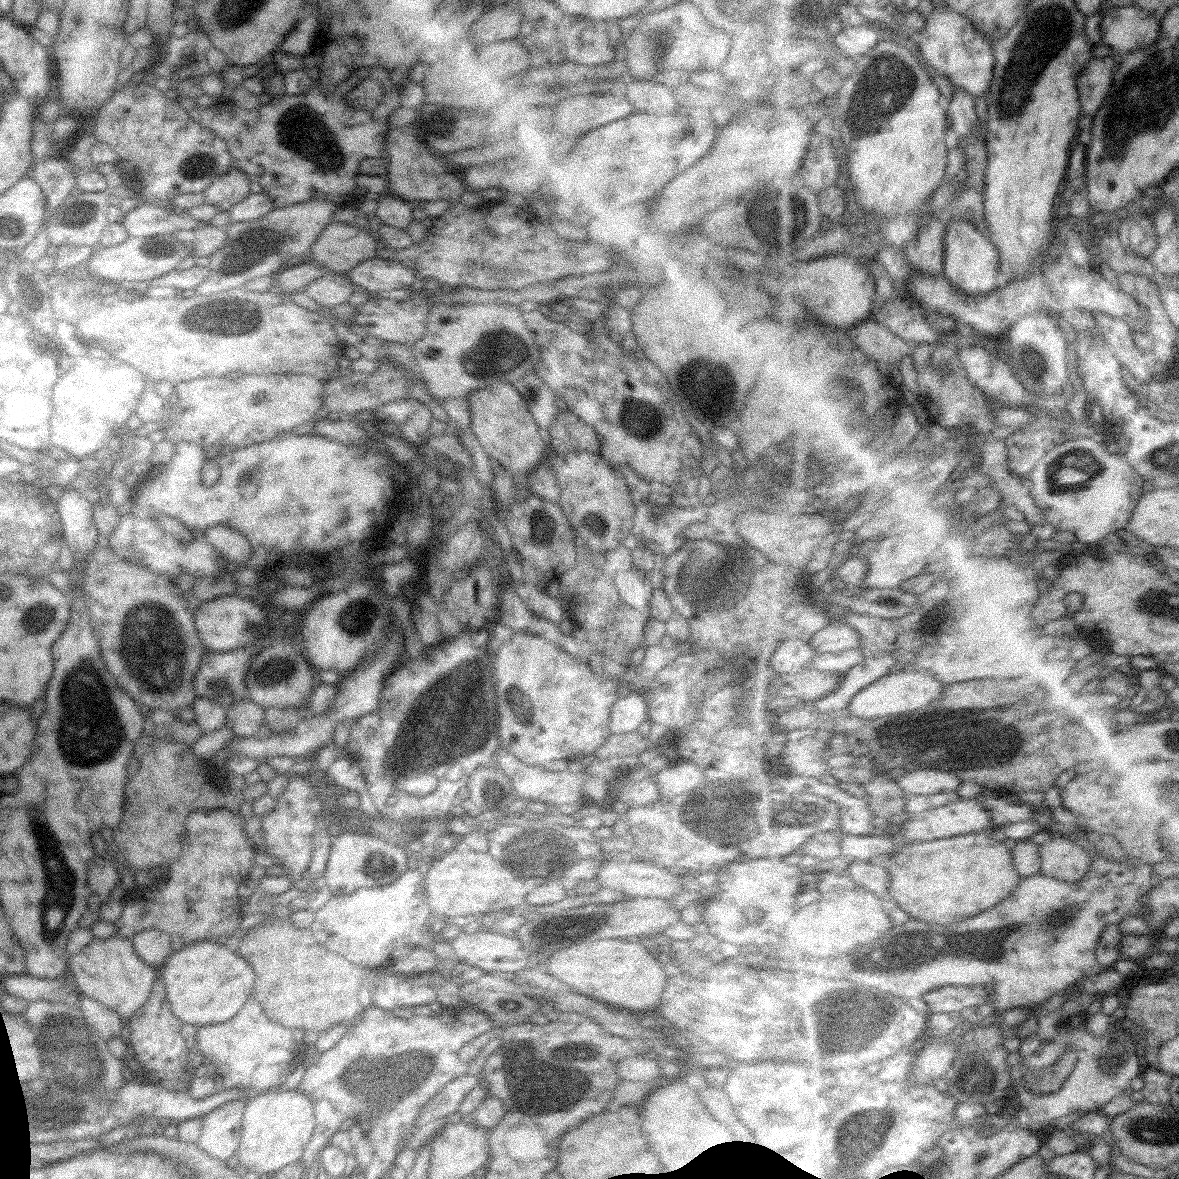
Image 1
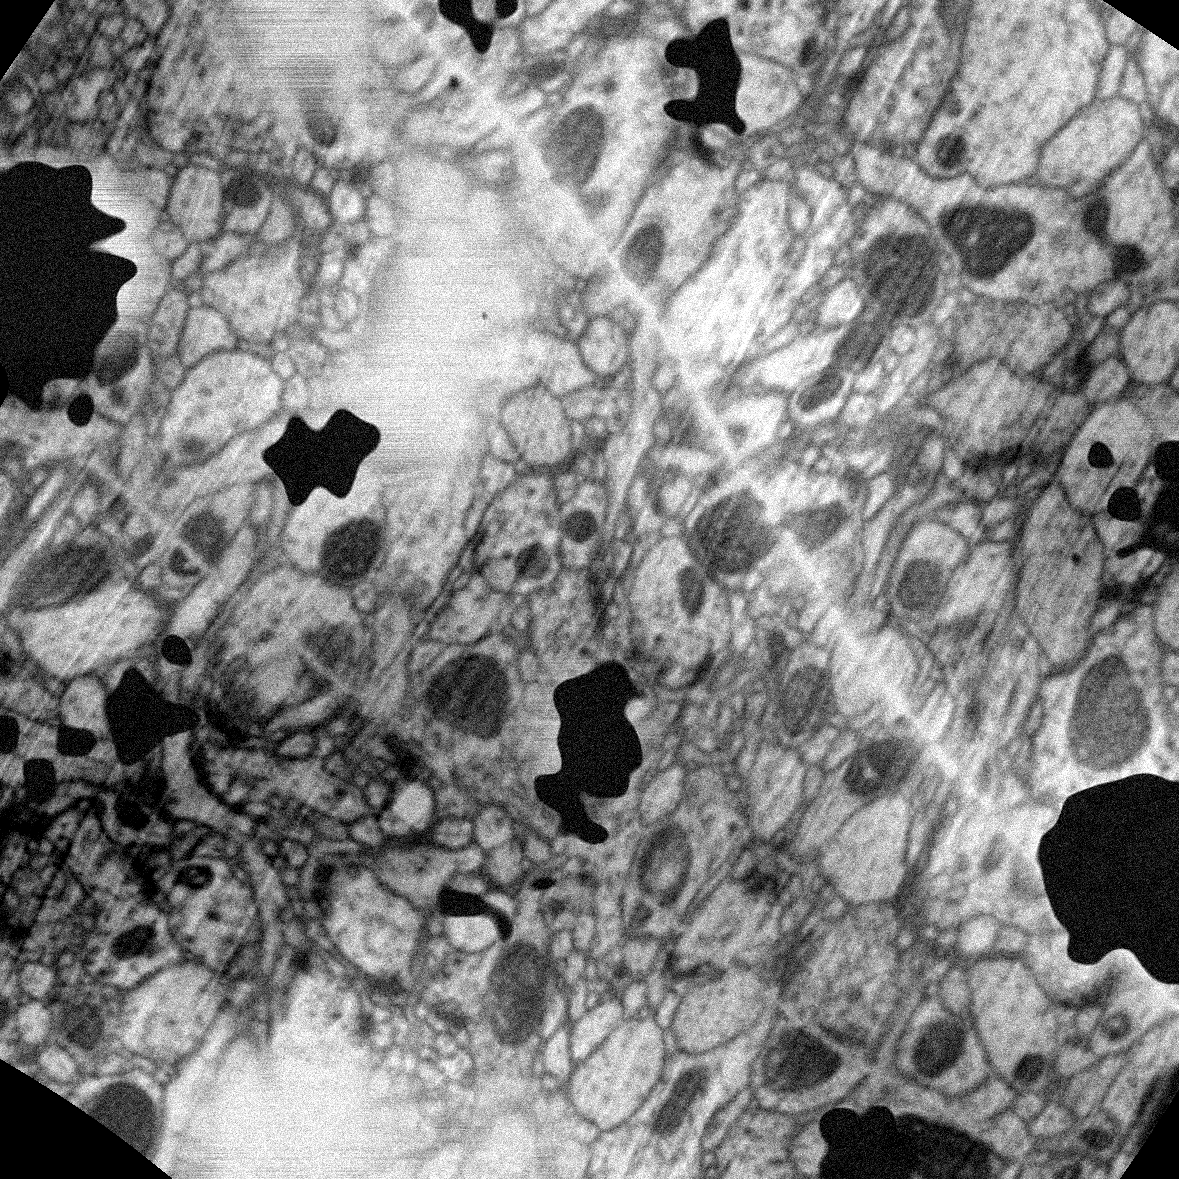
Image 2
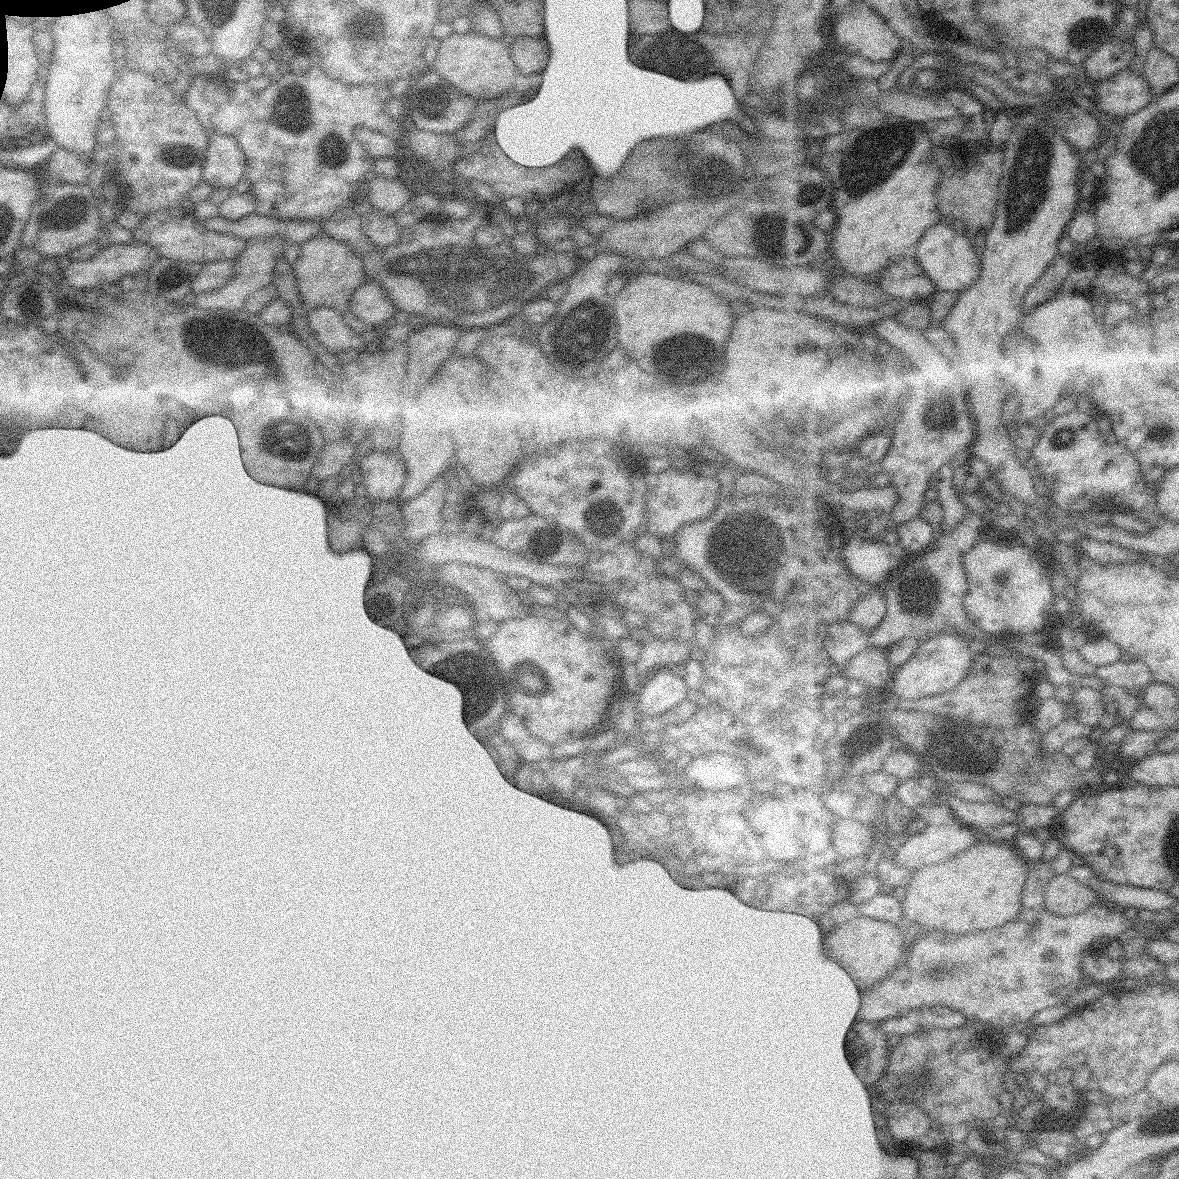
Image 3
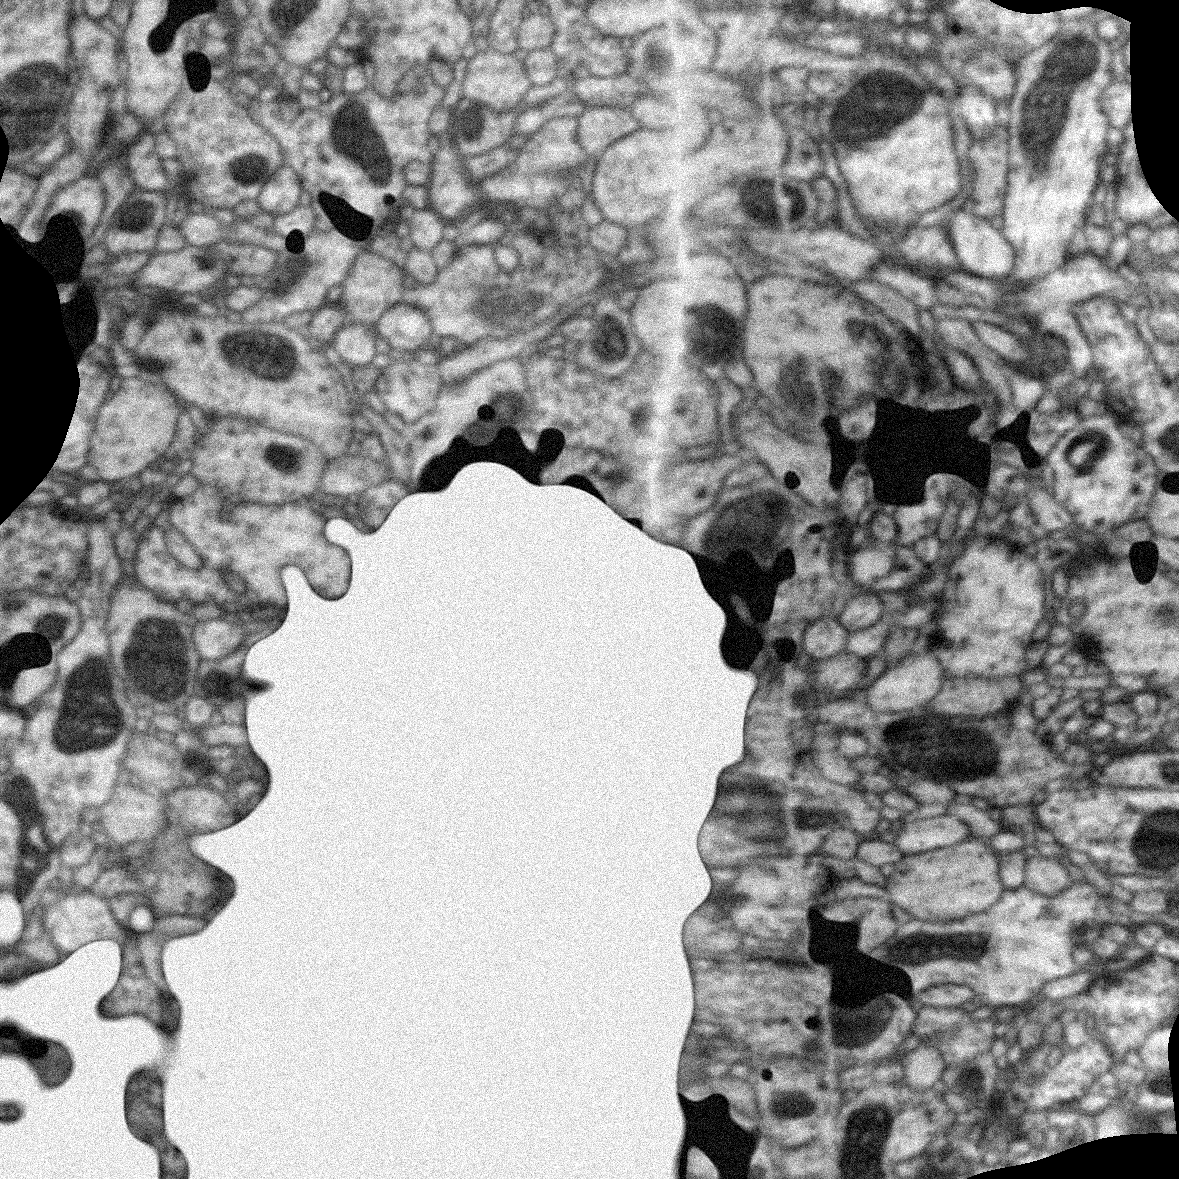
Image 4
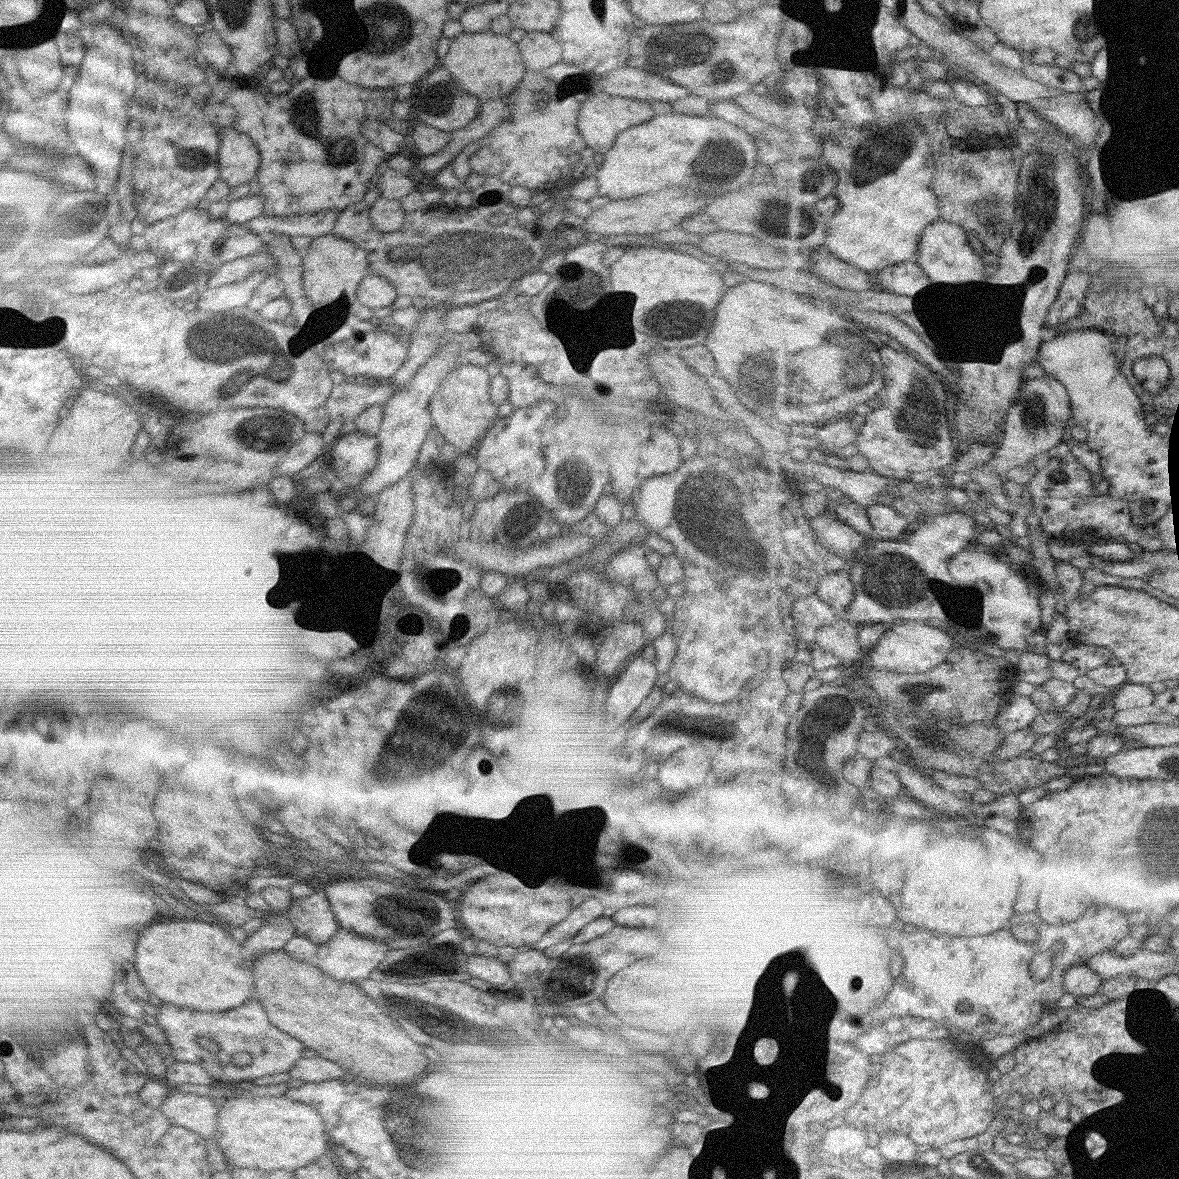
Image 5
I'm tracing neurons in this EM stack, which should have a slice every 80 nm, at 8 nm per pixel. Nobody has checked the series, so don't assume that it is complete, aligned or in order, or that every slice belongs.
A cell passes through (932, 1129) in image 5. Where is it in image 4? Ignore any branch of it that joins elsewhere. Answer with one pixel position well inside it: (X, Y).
(953, 1031)

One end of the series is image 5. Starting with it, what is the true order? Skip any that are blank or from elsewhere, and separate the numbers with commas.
5, 3, 2, 4, 1

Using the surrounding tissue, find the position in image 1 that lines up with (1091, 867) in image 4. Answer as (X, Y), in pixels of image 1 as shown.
(1116, 852)

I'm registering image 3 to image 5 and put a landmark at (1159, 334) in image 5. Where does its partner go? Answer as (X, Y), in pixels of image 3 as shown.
(1141, 301)

